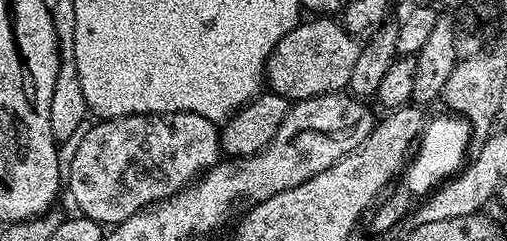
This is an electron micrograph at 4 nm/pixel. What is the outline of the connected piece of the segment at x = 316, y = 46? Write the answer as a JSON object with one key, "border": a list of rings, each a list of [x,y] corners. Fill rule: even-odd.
{"border":[[[311,17],[300,22],[273,49],[273,53],[267,58],[267,70],[265,72],[265,83],[274,94],[285,97],[288,101],[301,99],[312,99],[315,95],[330,95],[339,93],[350,84],[353,77],[353,65],[357,65],[359,56],[360,40],[354,39],[348,31],[343,28],[342,22],[331,17]]]}

